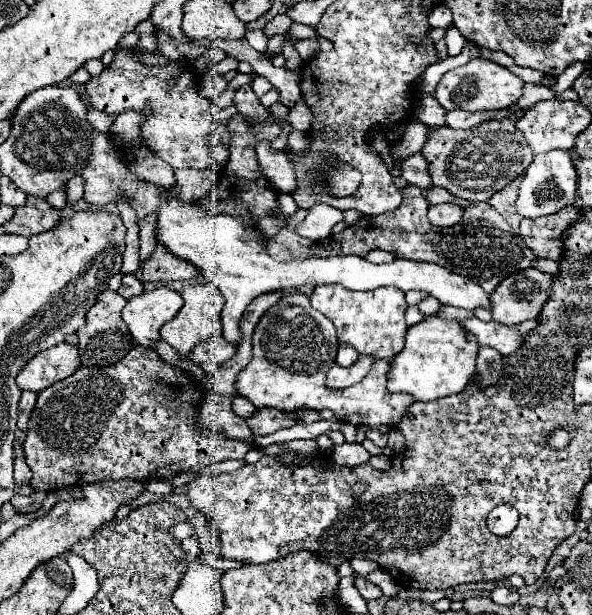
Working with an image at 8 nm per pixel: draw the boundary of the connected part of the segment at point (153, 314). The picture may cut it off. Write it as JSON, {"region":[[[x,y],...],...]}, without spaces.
{"region":[[[162,286],[130,298],[122,310],[122,320],[138,344],[150,346],[160,338],[160,328],[178,314],[182,304],[184,300],[176,290]]]}

